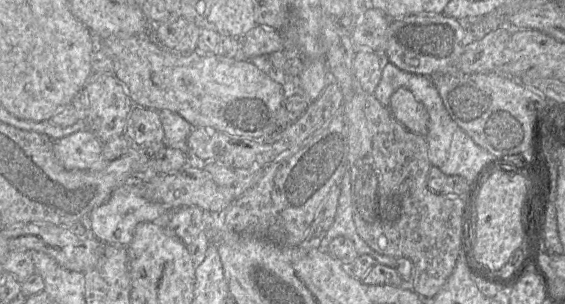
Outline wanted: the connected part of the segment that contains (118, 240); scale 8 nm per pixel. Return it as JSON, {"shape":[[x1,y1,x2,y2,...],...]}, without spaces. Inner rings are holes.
{"shape":[[128,183,116,189,105,203,89,214,93,237,103,243,127,246,132,241,134,230,139,223,161,220,170,212,167,207,140,196,139,188,133,186,134,183]]}

